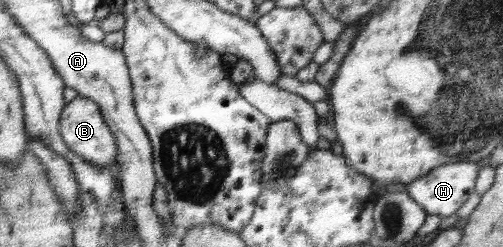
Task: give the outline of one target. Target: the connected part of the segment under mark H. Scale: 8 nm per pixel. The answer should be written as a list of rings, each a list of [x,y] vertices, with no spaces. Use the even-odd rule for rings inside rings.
[[[468,161],[442,165],[429,171],[426,177],[420,177],[418,181],[406,184],[406,192],[426,210],[426,213],[445,218],[456,213],[469,195],[475,192],[475,181],[479,171],[478,163]]]

